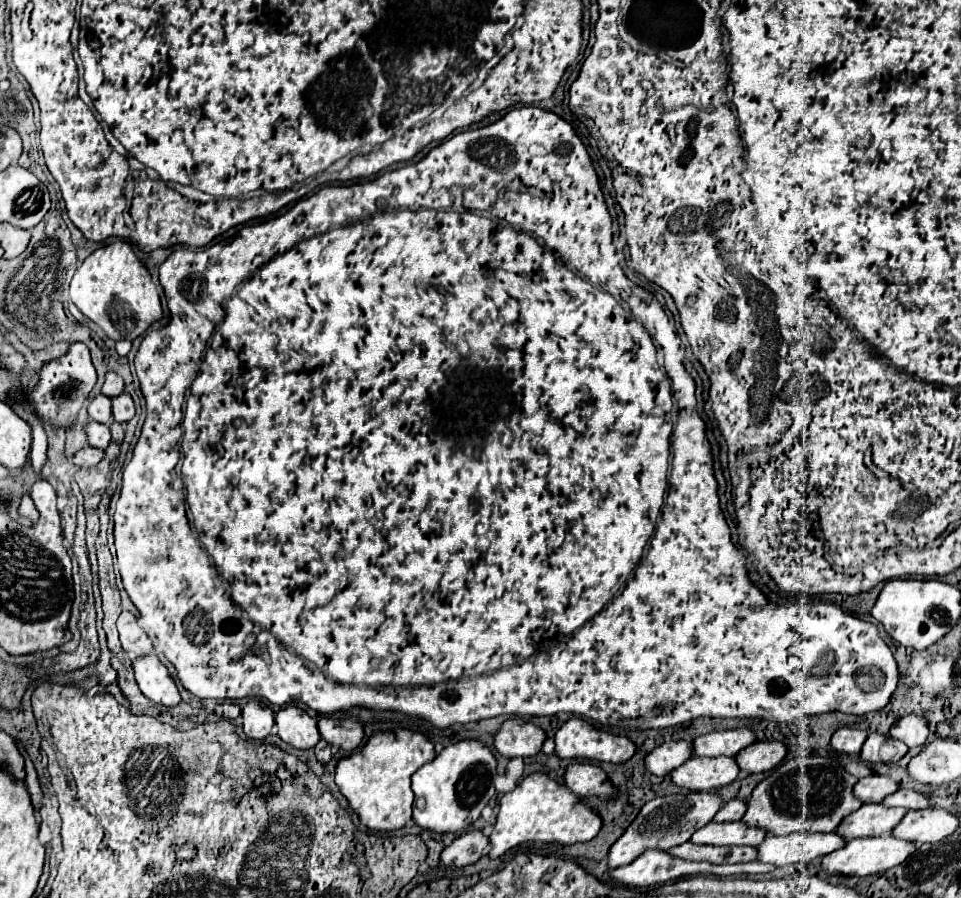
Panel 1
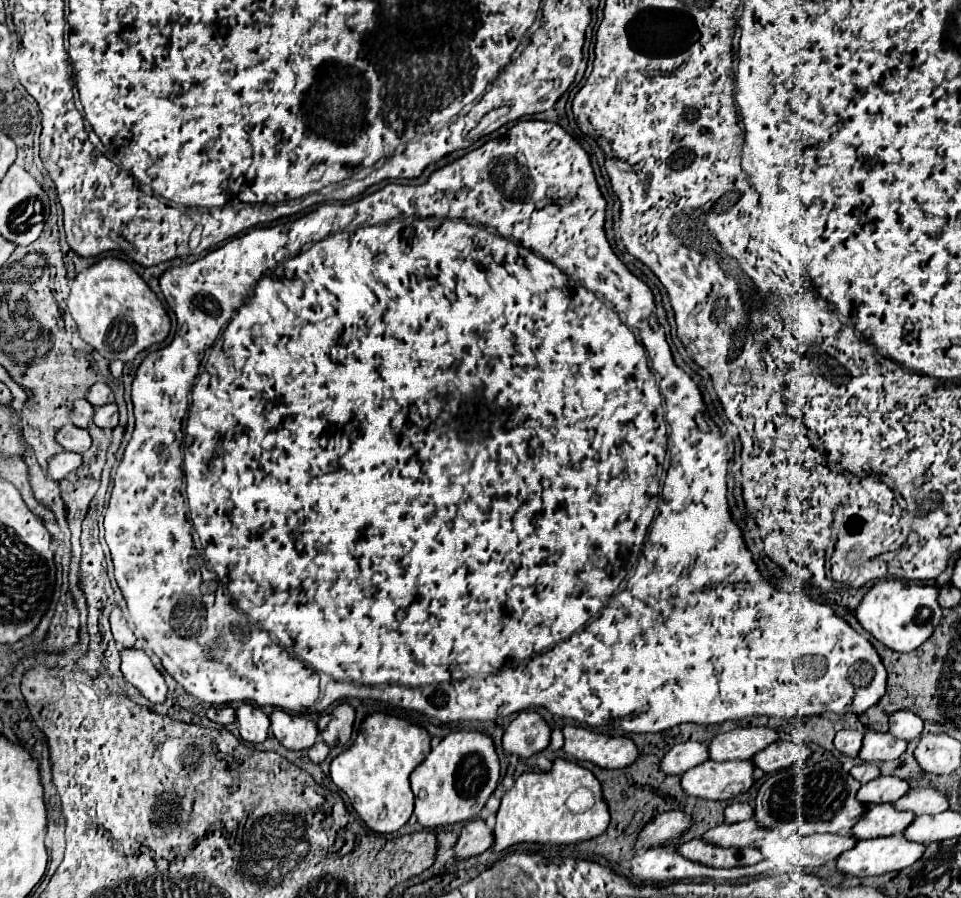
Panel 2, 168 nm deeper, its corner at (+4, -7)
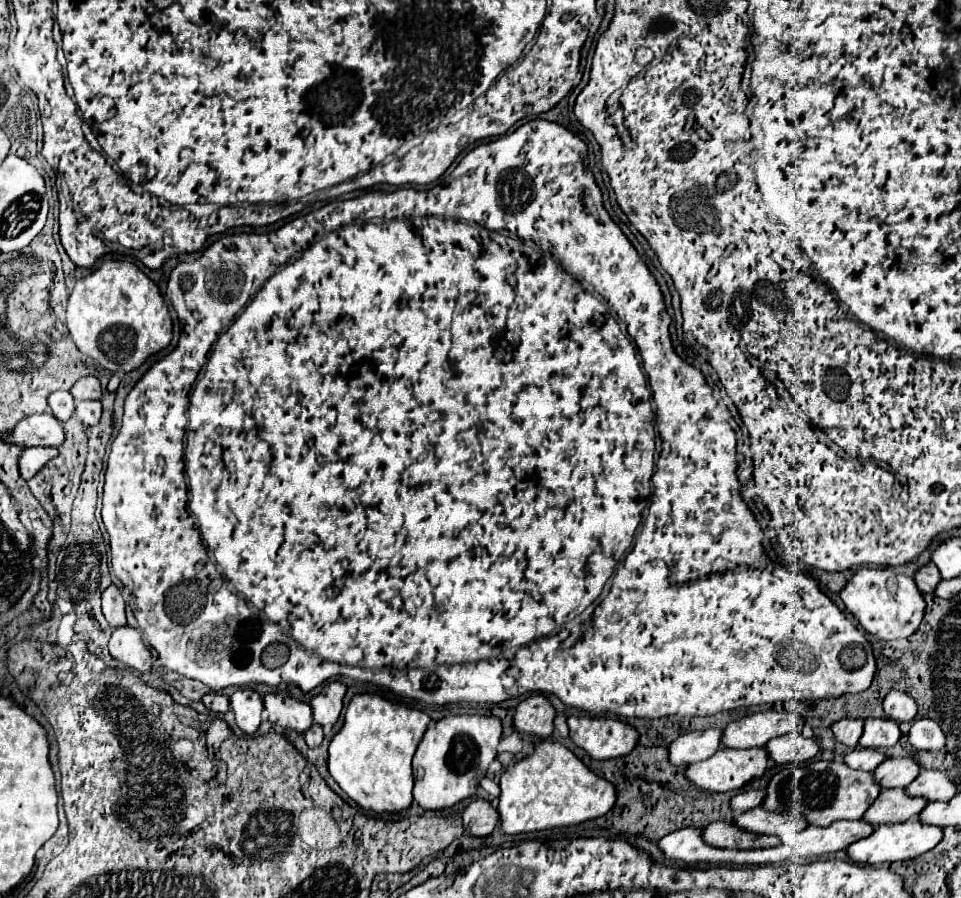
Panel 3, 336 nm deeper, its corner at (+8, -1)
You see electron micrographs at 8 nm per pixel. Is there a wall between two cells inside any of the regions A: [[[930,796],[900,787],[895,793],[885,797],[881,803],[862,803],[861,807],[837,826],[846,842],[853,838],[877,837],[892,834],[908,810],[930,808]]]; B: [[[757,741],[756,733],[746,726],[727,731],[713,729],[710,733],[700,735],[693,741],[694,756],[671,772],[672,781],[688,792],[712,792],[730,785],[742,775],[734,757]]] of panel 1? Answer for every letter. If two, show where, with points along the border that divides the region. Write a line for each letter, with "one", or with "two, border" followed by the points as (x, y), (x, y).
A: two, border (881, 802), (887, 806), (903, 806), (907, 810)
B: two, border (694, 756), (712, 757), (725, 755), (733, 758)

